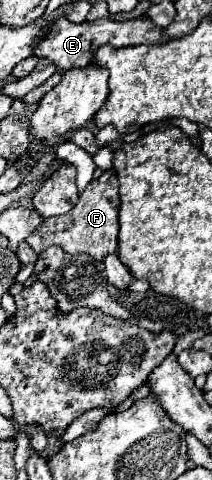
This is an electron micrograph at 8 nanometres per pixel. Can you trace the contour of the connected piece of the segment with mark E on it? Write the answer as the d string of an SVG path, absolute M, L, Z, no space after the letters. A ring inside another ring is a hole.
M63 16L63 18L55 18L55 30L51 30L51 34L47 34L47 38L43 38L43 42L39 42L39 46L35 48L35 56L53 60L57 70L69 70L73 66L85 68L91 64L93 50L103 44L111 44L117 48L137 46L137 44L159 44L159 42L169 40L169 38L163 38L163 30L165 28L155 26L147 16L141 16L135 20L125 20L125 22L107 18L107 20L83 22L83 24L73 24Z

